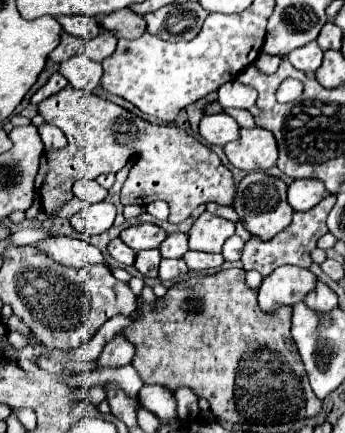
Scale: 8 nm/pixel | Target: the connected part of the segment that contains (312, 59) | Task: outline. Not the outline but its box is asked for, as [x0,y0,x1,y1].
[288,42,324,74]

